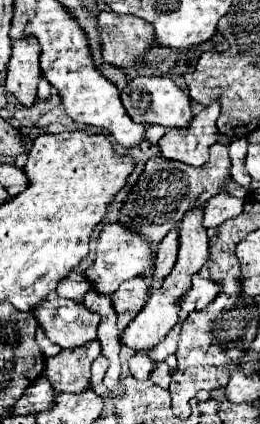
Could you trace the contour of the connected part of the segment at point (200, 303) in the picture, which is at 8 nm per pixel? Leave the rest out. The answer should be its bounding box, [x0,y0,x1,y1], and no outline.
[179,271,219,313]

